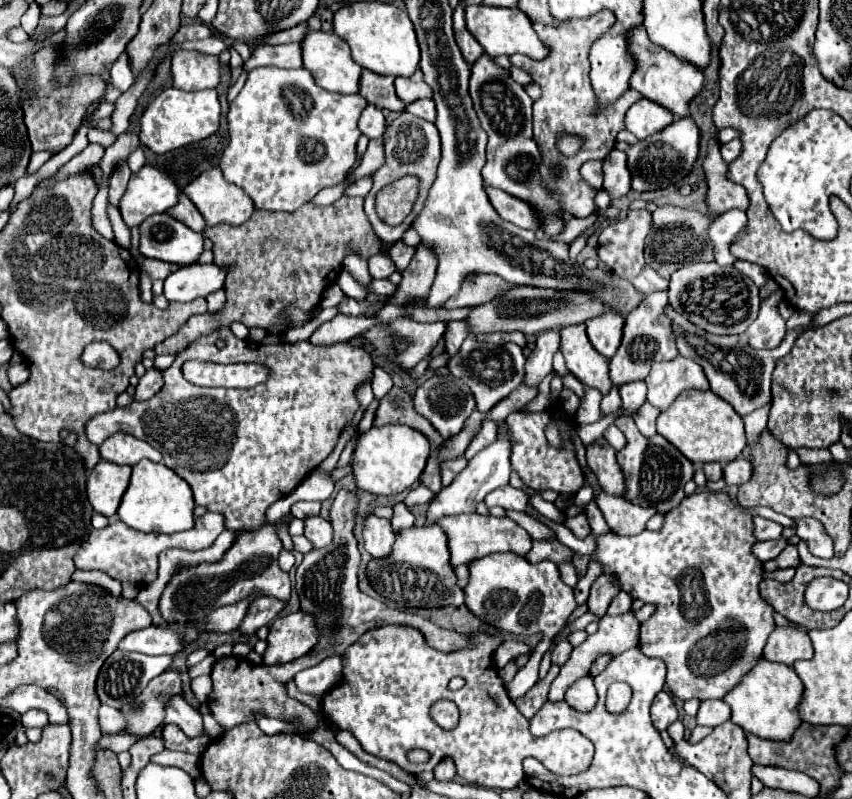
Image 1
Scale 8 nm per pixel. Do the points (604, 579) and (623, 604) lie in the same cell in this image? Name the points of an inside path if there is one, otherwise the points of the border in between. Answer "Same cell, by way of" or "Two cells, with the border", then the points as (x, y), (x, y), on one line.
Two cells, with the border (606, 615), (607, 608), (609, 607), (611, 600), (615, 596), (617, 596), (617, 594), (621, 592), (622, 589)

